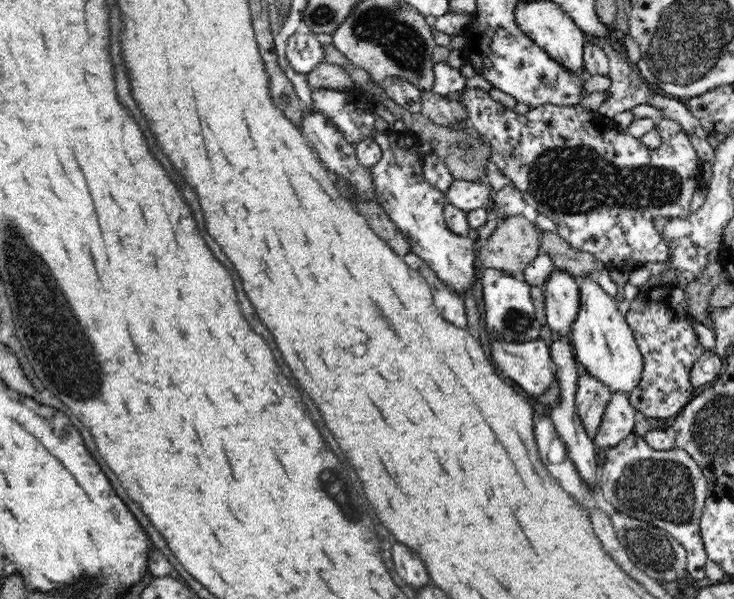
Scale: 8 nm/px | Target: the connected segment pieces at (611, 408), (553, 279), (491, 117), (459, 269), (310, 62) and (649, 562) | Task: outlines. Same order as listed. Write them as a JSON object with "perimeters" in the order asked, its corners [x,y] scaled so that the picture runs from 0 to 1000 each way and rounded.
{"perimeters":[[[[837,654],[824,681],[815,726],[808,736],[815,746],[838,746],[864,723],[864,710],[871,696],[869,686],[858,671],[857,658]]],[[[755,451],[741,476],[745,543],[753,561],[777,559],[790,518],[790,477],[772,454]]],[[[638,149],[624,169],[632,172],[634,184],[638,185],[638,205],[644,209],[651,219],[654,232],[665,242],[666,270],[674,274],[678,284],[696,301],[696,307],[708,319],[708,326],[714,329],[714,337],[725,344],[733,356],[747,361],[759,377],[759,389],[763,397],[775,407],[777,414],[785,414],[787,419],[801,421],[807,424],[815,436],[827,441],[832,447],[845,447],[849,454],[860,454],[864,447],[883,437],[906,437],[914,419],[914,407],[905,389],[899,389],[894,382],[894,367],[910,367],[910,364],[932,364],[940,357],[940,337],[943,337],[943,324],[951,311],[951,304],[956,304],[956,297],[951,297],[951,255],[947,252],[947,239],[940,232],[940,225],[929,214],[929,209],[918,199],[898,197],[894,200],[892,215],[896,217],[901,240],[894,249],[886,249],[875,239],[872,229],[862,229],[854,219],[846,219],[841,214],[841,207],[831,197],[826,197],[817,189],[798,185],[793,175],[755,175],[738,174],[730,180],[722,182],[715,190],[707,190],[699,182],[691,182],[687,175],[676,170],[669,155],[659,149]]],[[[559,217],[554,219],[530,219],[530,220],[510,220],[508,232],[519,247],[519,265],[507,279],[504,289],[507,290],[507,312],[511,334],[526,352],[526,357],[533,364],[533,369],[540,374],[542,382],[550,389],[552,401],[554,401],[559,422],[572,427],[572,432],[579,436],[579,441],[590,452],[591,459],[605,472],[608,479],[619,489],[632,497],[636,487],[644,487],[643,479],[649,469],[649,444],[651,411],[647,401],[636,394],[624,394],[609,379],[609,369],[605,364],[604,351],[609,341],[605,322],[597,319],[580,304],[575,292],[575,270],[578,257],[574,257],[574,237],[569,224],[563,224]]],[[[401,55],[394,60],[388,93],[402,120],[418,125],[441,100],[441,78],[431,65],[432,57]]],[[[842,853],[834,860],[832,873],[857,933],[875,955],[899,972],[903,968],[916,972],[924,965],[932,967],[936,955],[936,922],[918,896],[907,886],[883,875],[880,870],[845,858]]]]}

